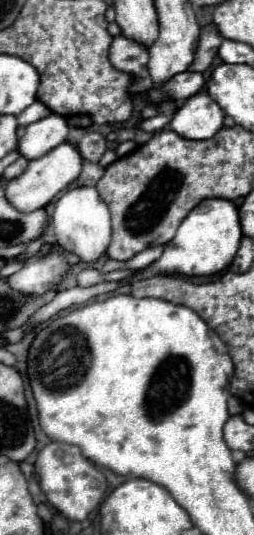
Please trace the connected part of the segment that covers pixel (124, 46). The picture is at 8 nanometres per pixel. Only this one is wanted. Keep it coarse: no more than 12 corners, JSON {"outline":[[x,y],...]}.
{"outline":[[116,36],[110,62],[136,76],[136,94],[154,86],[146,68],[148,48]]}

